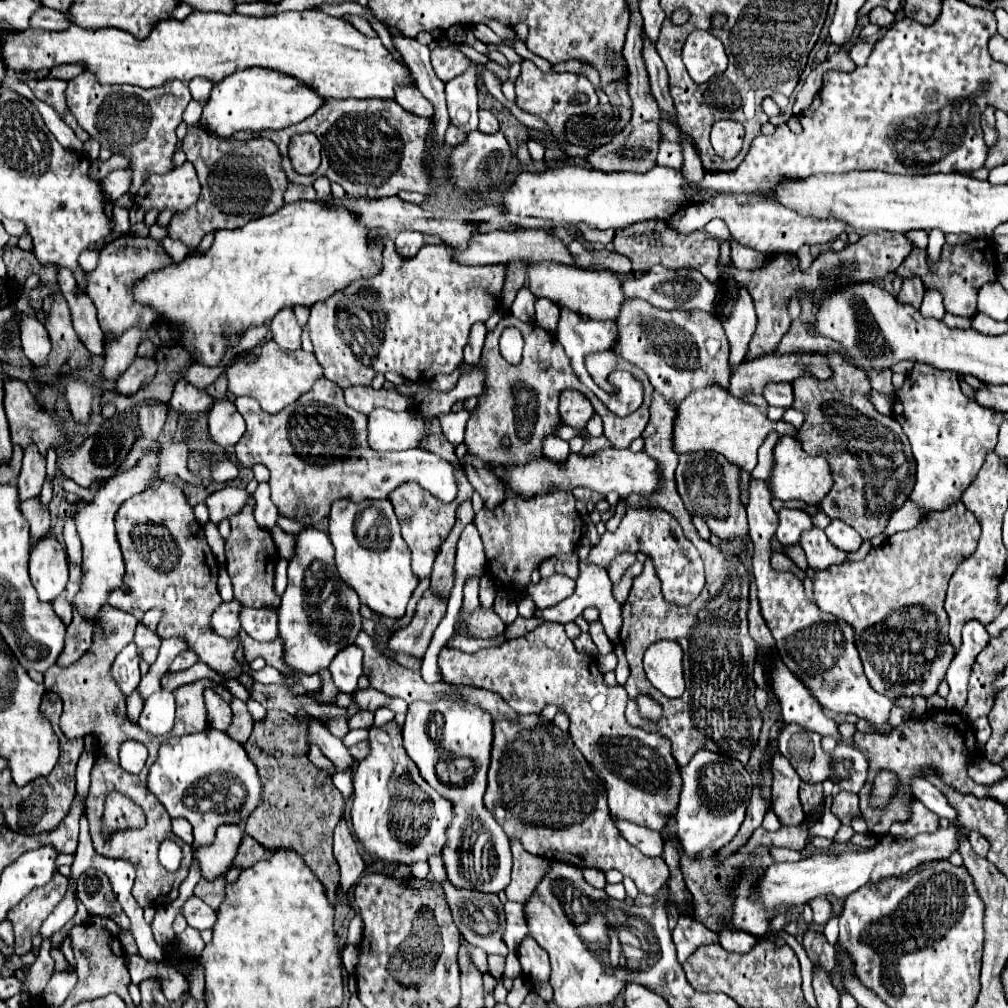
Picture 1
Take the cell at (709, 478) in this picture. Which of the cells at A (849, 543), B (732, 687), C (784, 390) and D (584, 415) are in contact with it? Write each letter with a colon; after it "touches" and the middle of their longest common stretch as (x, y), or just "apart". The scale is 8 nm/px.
A: apart
B: touches (677, 491)
C: apart
D: apart

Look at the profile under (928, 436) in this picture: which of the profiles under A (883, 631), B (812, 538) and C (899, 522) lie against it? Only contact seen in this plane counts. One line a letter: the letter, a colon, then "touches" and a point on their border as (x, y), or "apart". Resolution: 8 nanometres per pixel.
A: touches (941, 509)
B: apart
C: touches (916, 507)

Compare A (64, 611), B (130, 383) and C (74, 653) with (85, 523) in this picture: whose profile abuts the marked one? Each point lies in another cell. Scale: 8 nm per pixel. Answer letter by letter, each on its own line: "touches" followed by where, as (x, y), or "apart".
A: touches (71, 604)
B: apart
C: touches (84, 618)

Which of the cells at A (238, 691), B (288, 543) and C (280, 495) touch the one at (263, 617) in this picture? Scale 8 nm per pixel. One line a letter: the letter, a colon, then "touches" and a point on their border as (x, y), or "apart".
A: apart
B: apart
C: apart

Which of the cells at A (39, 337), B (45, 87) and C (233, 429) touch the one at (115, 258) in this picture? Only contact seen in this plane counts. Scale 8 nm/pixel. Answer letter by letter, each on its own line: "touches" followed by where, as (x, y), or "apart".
A: apart
B: apart
C: apart

